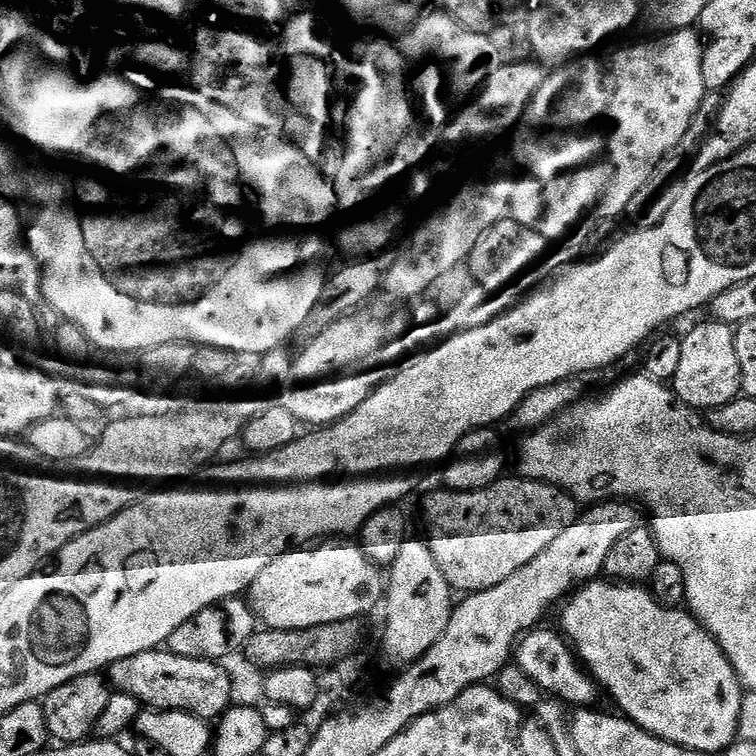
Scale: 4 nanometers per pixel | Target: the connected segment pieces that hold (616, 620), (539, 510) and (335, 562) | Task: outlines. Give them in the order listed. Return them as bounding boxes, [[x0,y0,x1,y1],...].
[[559,578,746,754],[424,478,578,594],[246,542,386,632]]

